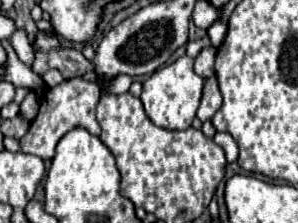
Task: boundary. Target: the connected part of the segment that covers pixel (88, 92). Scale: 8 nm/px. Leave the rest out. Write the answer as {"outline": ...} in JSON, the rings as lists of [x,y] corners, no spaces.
{"outline":[[[72,78],[72,80],[64,80],[62,84],[50,88],[48,92],[44,92],[44,96],[40,98],[40,112],[34,118],[34,122],[30,124],[26,136],[20,140],[22,152],[40,156],[44,160],[50,160],[54,156],[54,148],[58,144],[58,140],[70,132],[72,128],[86,128],[90,134],[98,136],[100,134],[100,124],[96,122],[96,104],[100,100],[100,86],[94,82],[86,82],[84,78]]]}

